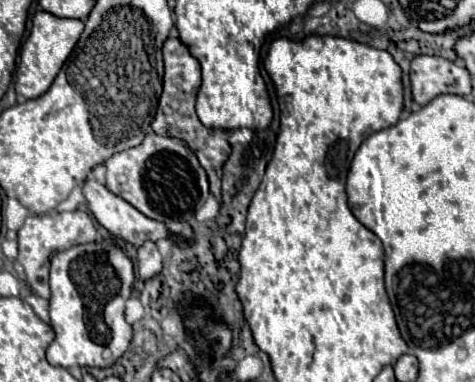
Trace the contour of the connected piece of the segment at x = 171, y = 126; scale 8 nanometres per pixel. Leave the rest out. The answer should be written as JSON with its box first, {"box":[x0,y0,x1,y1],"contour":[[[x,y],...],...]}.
{"box":[151,39,231,199],"contour":[[[167,39],[165,41],[163,59],[165,59],[163,93],[161,93],[159,107],[157,107],[157,113],[153,117],[151,129],[157,135],[183,139],[191,147],[191,151],[197,155],[201,167],[207,171],[209,183],[211,183],[211,193],[217,199],[221,199],[221,167],[231,153],[231,145],[227,143],[227,135],[221,129],[205,127],[195,113],[195,97],[197,97],[197,91],[199,91],[199,85],[201,85],[199,61],[189,53],[189,49],[179,39]]]}

